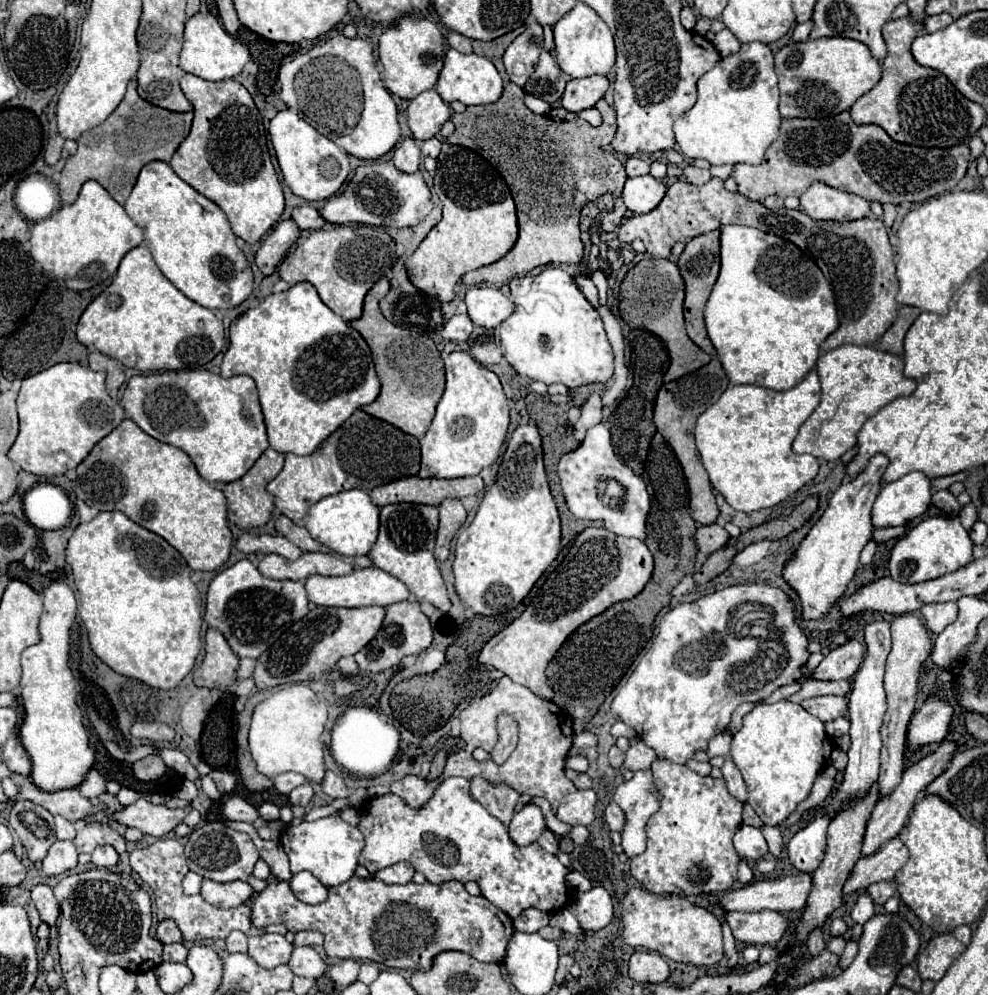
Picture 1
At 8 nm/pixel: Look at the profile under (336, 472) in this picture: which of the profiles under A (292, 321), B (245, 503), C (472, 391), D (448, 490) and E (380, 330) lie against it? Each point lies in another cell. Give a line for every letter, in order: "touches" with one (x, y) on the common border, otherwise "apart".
A: touches (326, 437)
B: touches (273, 478)
C: touches (420, 457)
D: touches (393, 480)
E: touches (389, 423)

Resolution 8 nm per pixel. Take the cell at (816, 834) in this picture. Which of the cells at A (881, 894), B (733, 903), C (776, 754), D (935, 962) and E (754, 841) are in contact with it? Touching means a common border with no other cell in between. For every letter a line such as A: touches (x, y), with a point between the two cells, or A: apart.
A: apart
B: touches (805, 872)
C: apart
D: apart
E: apart

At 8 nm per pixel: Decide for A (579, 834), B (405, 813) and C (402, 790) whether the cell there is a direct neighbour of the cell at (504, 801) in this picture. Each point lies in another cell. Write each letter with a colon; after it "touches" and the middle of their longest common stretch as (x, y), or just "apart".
A: apart
B: touches (484, 806)
C: touches (496, 783)

